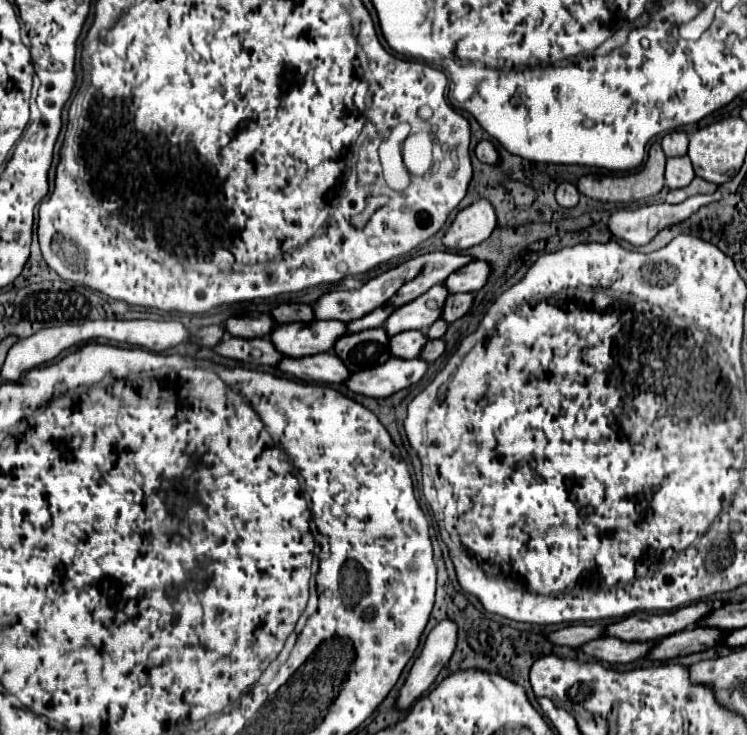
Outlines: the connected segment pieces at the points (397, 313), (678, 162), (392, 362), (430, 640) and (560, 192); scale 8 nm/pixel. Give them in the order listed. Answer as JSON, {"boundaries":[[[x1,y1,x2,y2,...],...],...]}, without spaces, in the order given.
{"boundaries":[[[443,285,431,287,427,293,419,295,411,303,395,309,387,321,383,323,383,329,387,335,397,335,401,331,427,331,433,321,441,315,441,303,445,303,447,291]],[[673,157,673,159,667,159,667,169,665,169,665,183,671,187,671,189,681,189,681,187,687,187,691,181,693,181,695,173,693,173,693,167,691,167,691,161,689,157]],[[389,359,383,365,351,373,343,385,359,395,367,397,387,397,417,383,427,371,423,359]],[[441,621,425,639,421,655,415,659,401,691,395,701,397,711,407,711,415,699,419,699,437,679,441,667,447,665,455,651,457,625,451,621]],[[561,183,561,185,557,187,557,191,555,191,555,199,557,199,557,203,559,203,561,207,569,209,569,207,575,207,575,205,577,205,577,201,579,201,579,191,577,191,577,187,571,185,571,183]]]}

